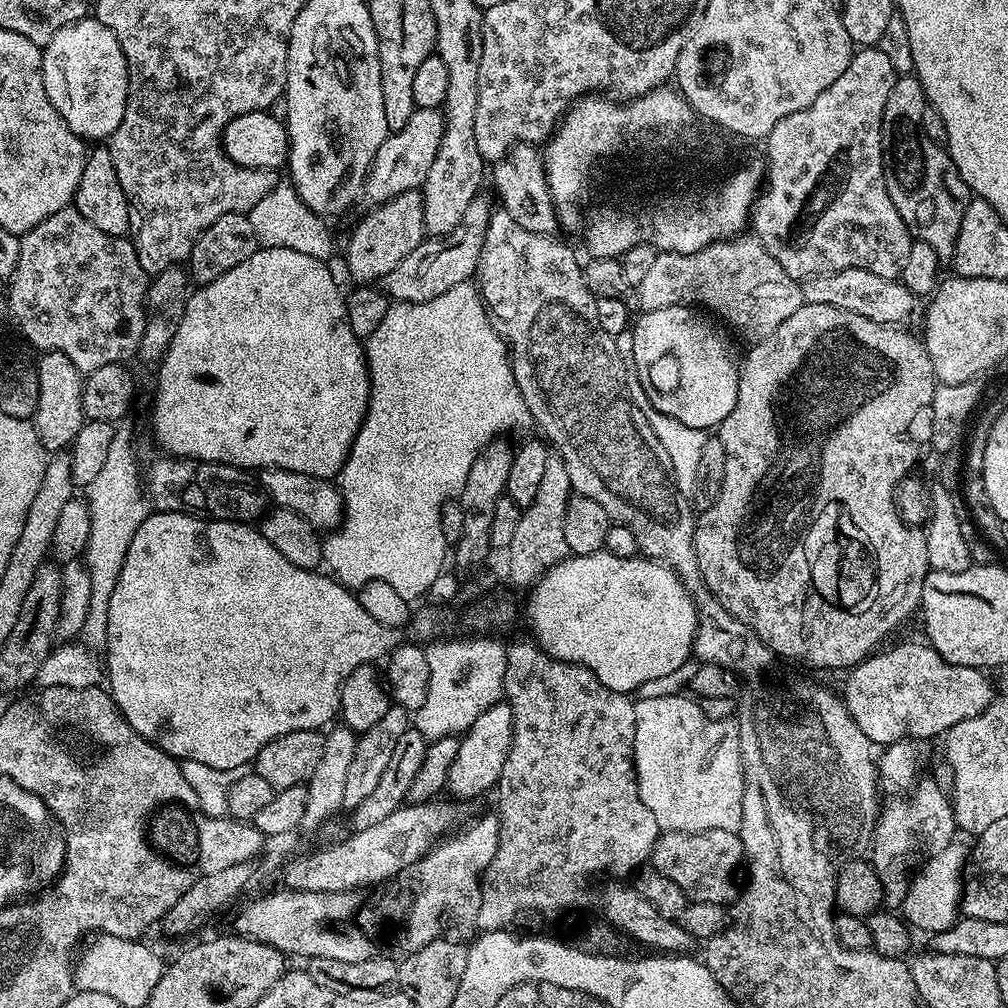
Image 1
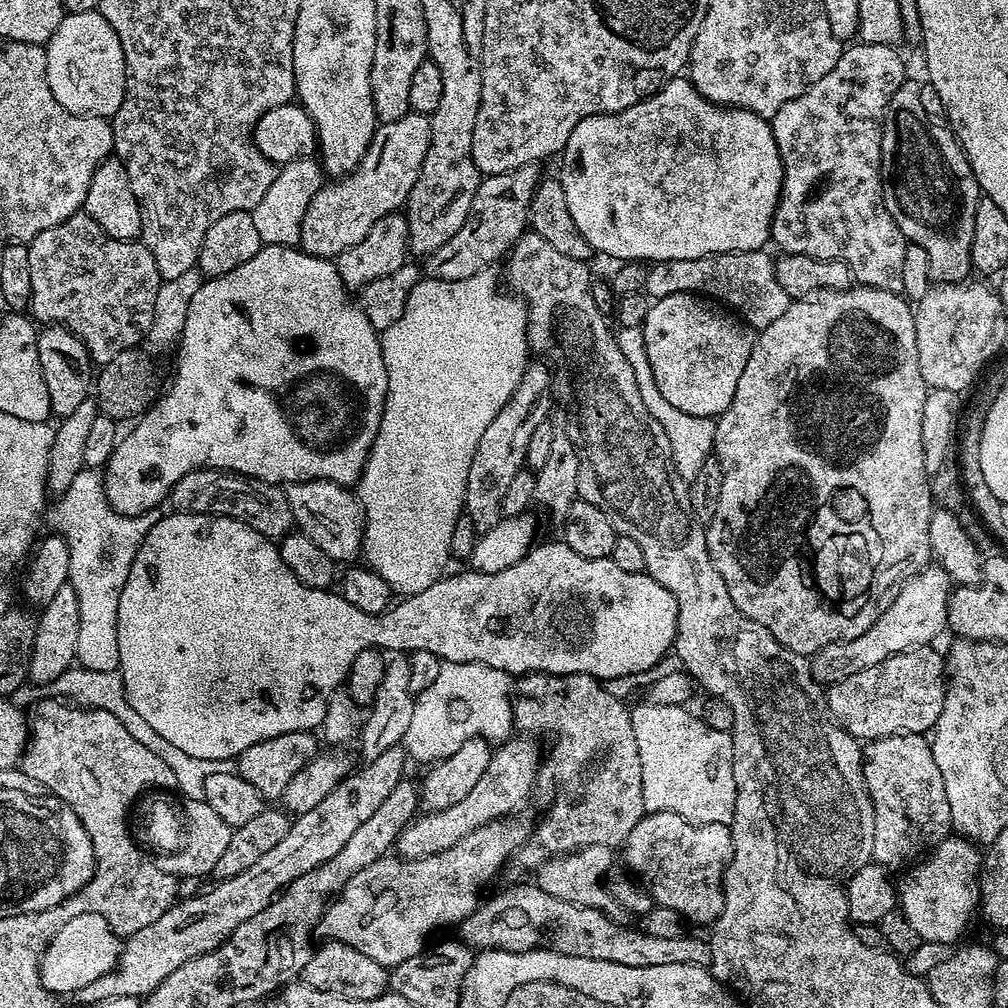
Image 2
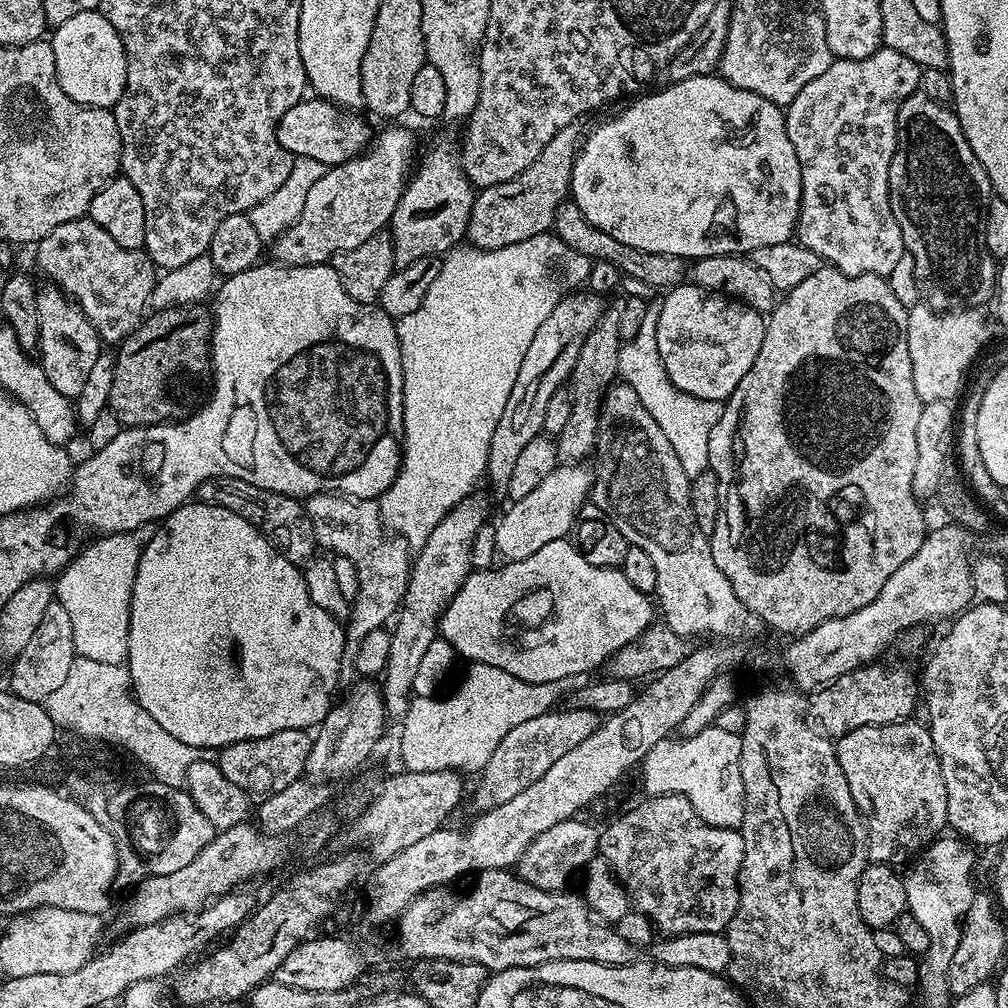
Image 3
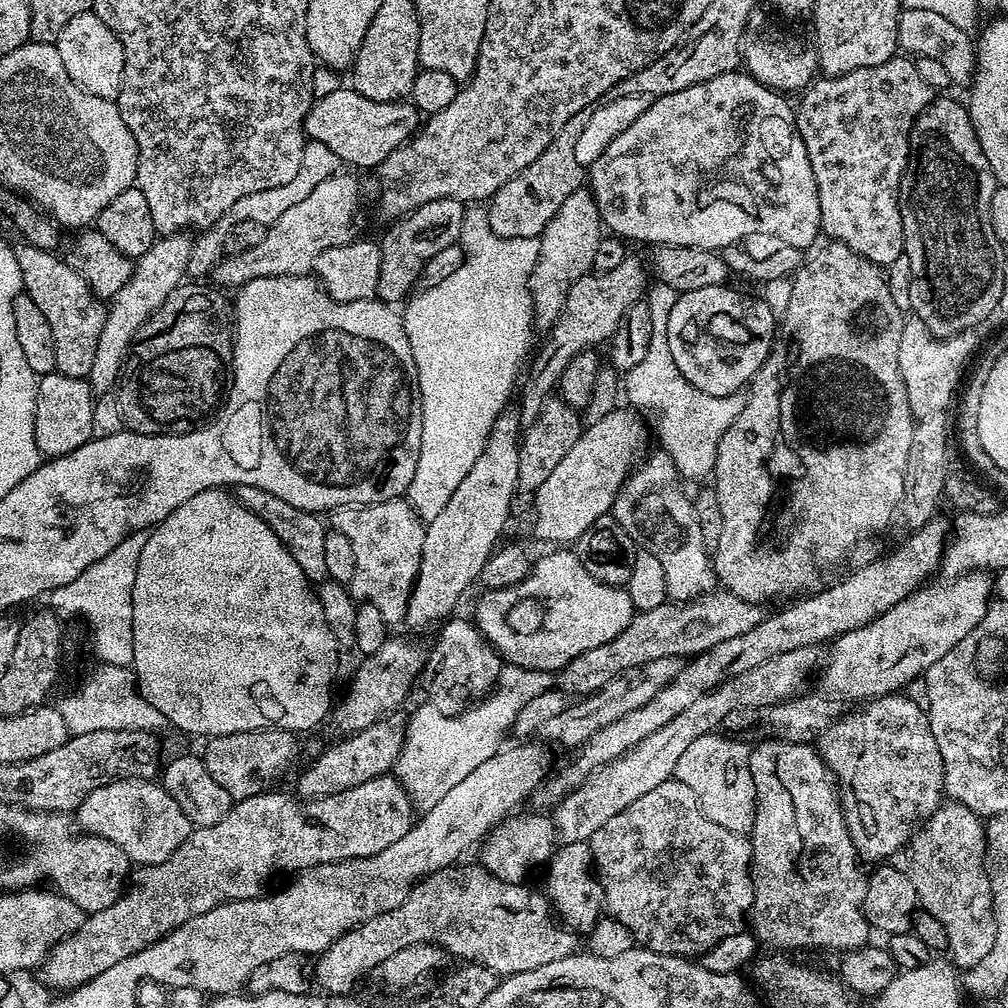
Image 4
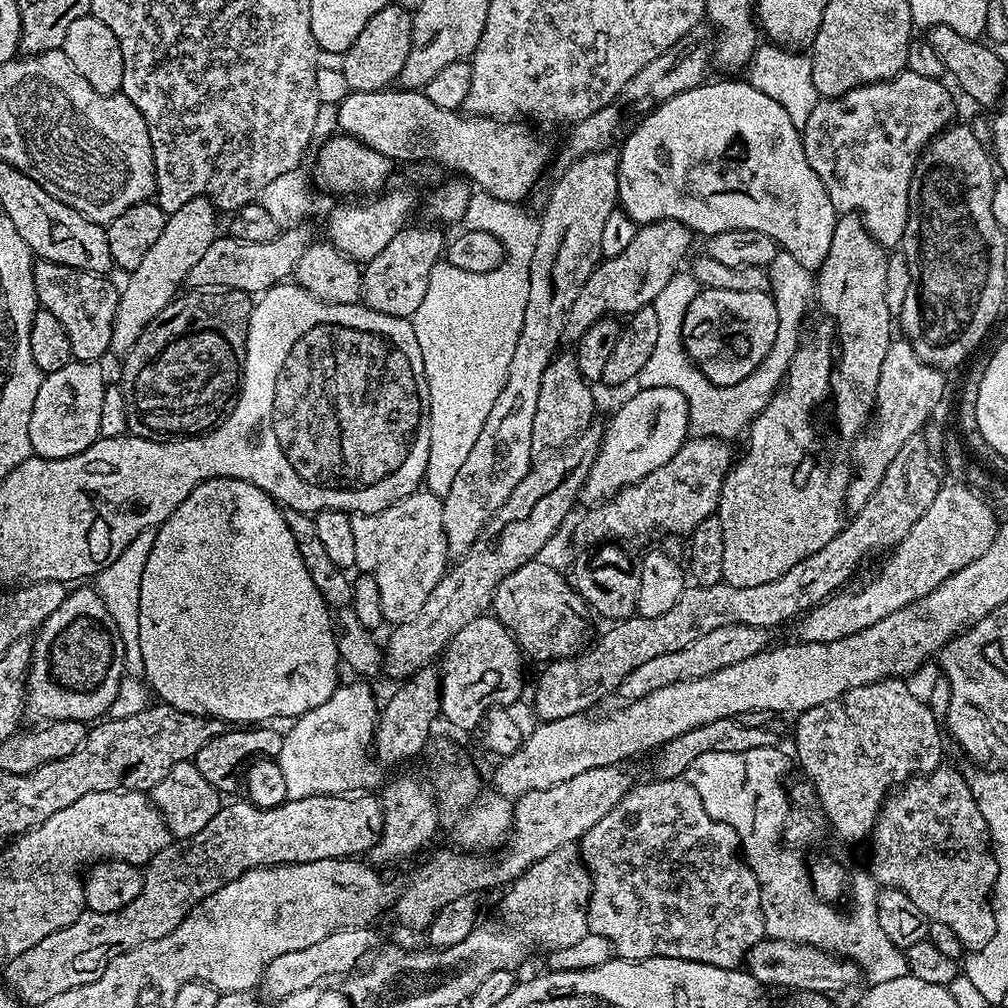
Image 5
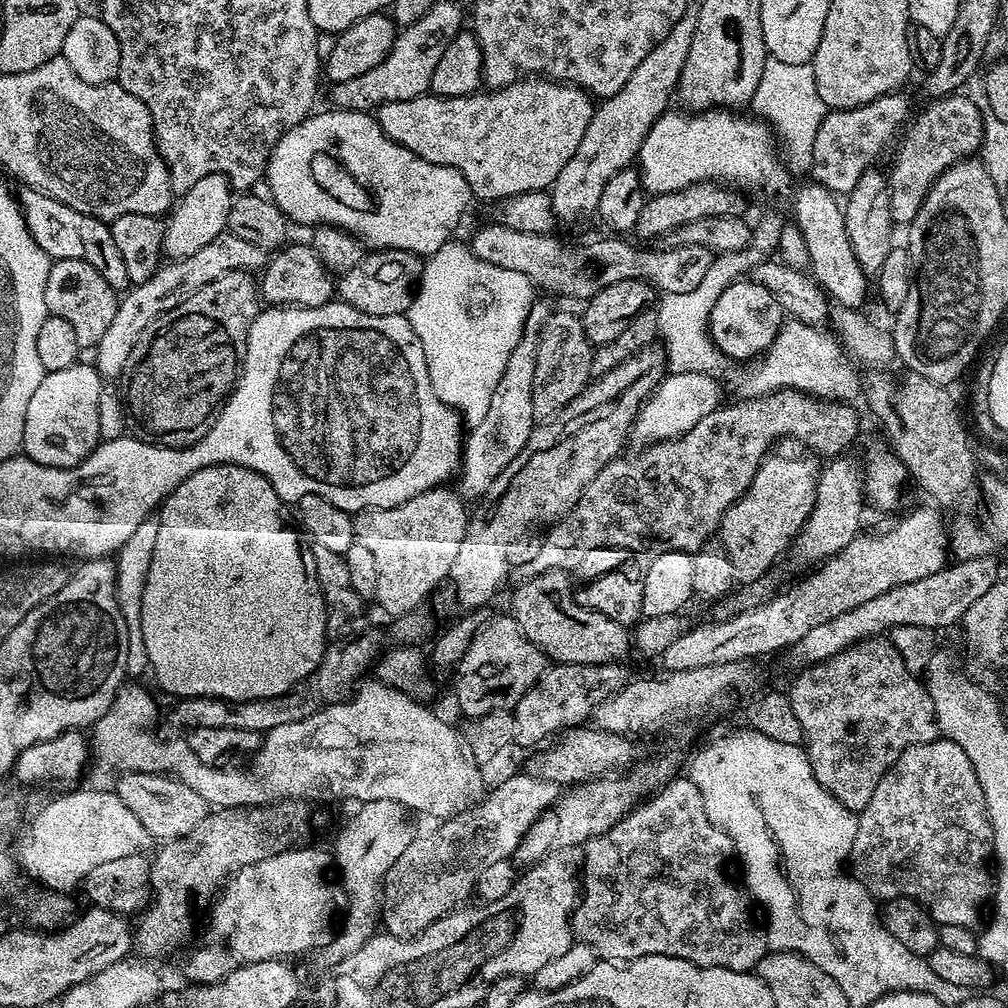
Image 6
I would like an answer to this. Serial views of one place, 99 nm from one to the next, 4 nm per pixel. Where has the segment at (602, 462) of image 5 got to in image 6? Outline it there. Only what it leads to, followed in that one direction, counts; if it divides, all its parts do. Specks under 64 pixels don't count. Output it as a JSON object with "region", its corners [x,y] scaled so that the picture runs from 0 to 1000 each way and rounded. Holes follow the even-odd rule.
{"region":[[[692,368],[669,369],[660,372],[655,378],[654,383],[650,388],[640,397],[637,404],[635,404],[634,411],[627,421],[627,426],[624,429],[624,436],[626,441],[630,445],[642,444],[647,440],[660,439],[667,436],[671,436],[680,430],[681,427],[687,426],[700,413],[706,410],[715,402],[714,391],[716,389],[712,380],[708,379],[709,374],[703,370],[696,370]]]}

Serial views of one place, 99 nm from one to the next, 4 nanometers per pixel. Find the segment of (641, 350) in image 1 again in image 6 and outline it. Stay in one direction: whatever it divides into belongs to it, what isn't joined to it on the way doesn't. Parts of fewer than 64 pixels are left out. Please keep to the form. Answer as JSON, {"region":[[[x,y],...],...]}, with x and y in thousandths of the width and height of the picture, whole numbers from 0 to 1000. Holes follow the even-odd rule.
{"region":[[[727,280],[722,283],[720,288],[716,288],[712,300],[708,300],[708,304],[704,308],[702,331],[715,354],[722,356],[723,353],[726,357],[742,357],[745,353],[753,354],[766,342],[768,335],[774,330],[774,322],[779,320],[779,317],[780,312],[776,308],[772,296],[768,296],[768,292],[764,292],[764,288],[745,280]]]}

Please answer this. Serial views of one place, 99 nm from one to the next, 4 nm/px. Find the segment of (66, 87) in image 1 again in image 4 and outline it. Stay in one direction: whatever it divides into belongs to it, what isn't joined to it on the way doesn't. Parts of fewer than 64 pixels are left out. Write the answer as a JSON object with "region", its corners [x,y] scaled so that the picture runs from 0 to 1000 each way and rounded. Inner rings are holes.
{"region":[[[90,10],[77,14],[77,18],[69,18],[69,22],[65,22],[65,30],[62,30],[56,39],[55,46],[58,54],[62,54],[62,65],[65,65],[65,73],[73,77],[78,87],[97,97],[115,98],[121,85],[123,51],[121,42],[113,30],[101,22],[101,18],[97,18]]]}

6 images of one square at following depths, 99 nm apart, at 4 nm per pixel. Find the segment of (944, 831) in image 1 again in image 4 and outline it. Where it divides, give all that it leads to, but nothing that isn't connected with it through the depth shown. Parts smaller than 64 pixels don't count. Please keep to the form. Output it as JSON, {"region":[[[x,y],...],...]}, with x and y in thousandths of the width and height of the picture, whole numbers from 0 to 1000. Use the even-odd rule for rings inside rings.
{"region":[[[899,688],[870,690],[854,697],[846,706],[838,705],[813,729],[812,745],[819,760],[829,771],[837,814],[854,854],[877,855],[888,850],[900,837],[911,815],[921,813],[933,801],[937,784],[937,757],[923,724],[920,705]]]}

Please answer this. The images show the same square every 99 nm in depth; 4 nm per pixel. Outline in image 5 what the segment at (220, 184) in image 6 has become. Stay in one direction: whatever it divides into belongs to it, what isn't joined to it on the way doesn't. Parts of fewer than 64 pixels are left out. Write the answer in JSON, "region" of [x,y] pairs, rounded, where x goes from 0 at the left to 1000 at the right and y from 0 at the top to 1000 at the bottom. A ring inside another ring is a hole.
{"region":[[[197,194],[185,200],[185,204],[173,208],[164,217],[161,232],[157,232],[157,240],[149,244],[149,248],[141,256],[140,263],[124,277],[127,279],[124,280],[123,286],[121,282],[118,287],[119,299],[111,320],[112,350],[126,351],[133,343],[133,339],[137,339],[144,323],[170,298],[175,297],[177,291],[184,285],[188,268],[196,264],[200,252],[204,252],[204,248],[208,248],[208,244],[214,239],[216,233],[214,214],[216,215],[214,203],[206,195]]]}

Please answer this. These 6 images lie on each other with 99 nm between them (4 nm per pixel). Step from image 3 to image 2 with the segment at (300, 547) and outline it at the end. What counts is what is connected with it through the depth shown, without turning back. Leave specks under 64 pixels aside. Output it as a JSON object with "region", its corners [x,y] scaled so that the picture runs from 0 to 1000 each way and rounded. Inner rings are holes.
{"region":[[[197,464],[182,472],[173,483],[169,493],[170,503],[185,510],[204,510],[232,514],[252,526],[256,526],[265,536],[277,538],[281,532],[291,527],[292,517],[288,498],[282,484],[277,480],[266,480],[251,472],[239,472],[236,468]]]}

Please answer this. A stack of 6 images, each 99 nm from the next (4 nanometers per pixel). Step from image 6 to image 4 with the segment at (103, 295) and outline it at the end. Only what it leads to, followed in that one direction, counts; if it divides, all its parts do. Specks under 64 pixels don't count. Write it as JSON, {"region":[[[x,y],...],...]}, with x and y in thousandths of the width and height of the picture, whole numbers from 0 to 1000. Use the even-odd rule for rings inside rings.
{"region":[[[27,240],[21,241],[16,246],[16,255],[18,256],[18,266],[22,268],[23,289],[42,308],[42,313],[46,314],[46,319],[50,319],[50,331],[54,331],[54,359],[56,368],[63,373],[77,375],[82,377],[89,371],[89,363],[93,359],[93,347],[97,347],[97,335],[101,332],[101,323],[103,322],[103,312],[105,309],[104,299],[93,293],[85,276],[77,272],[67,263],[66,257],[60,258],[55,253],[55,249],[39,246]]]}

